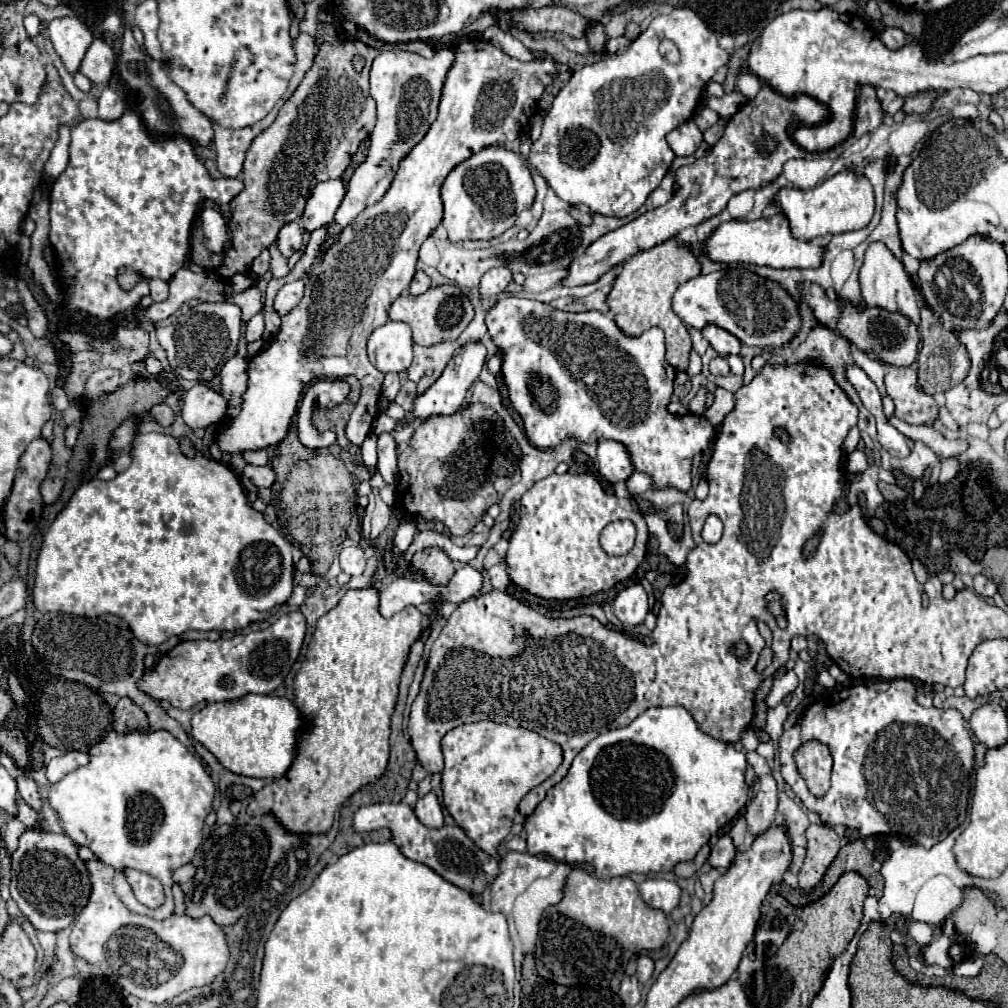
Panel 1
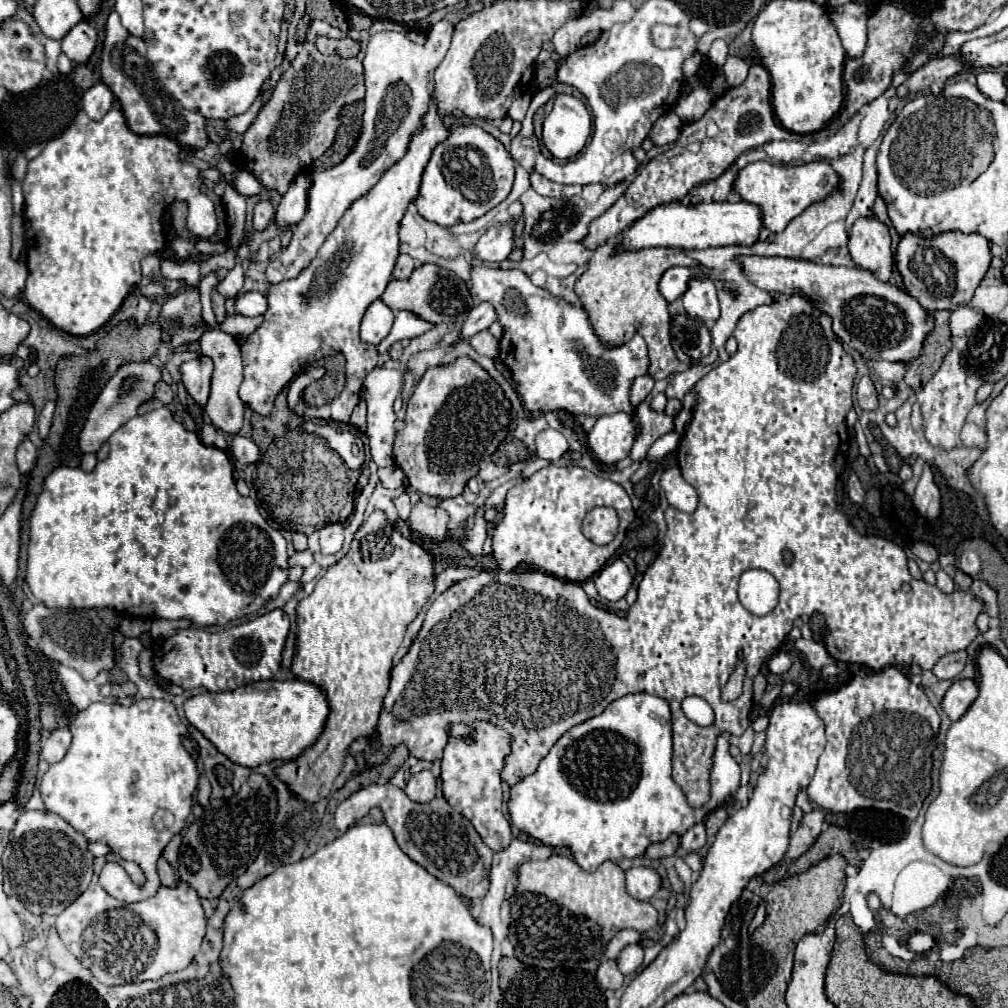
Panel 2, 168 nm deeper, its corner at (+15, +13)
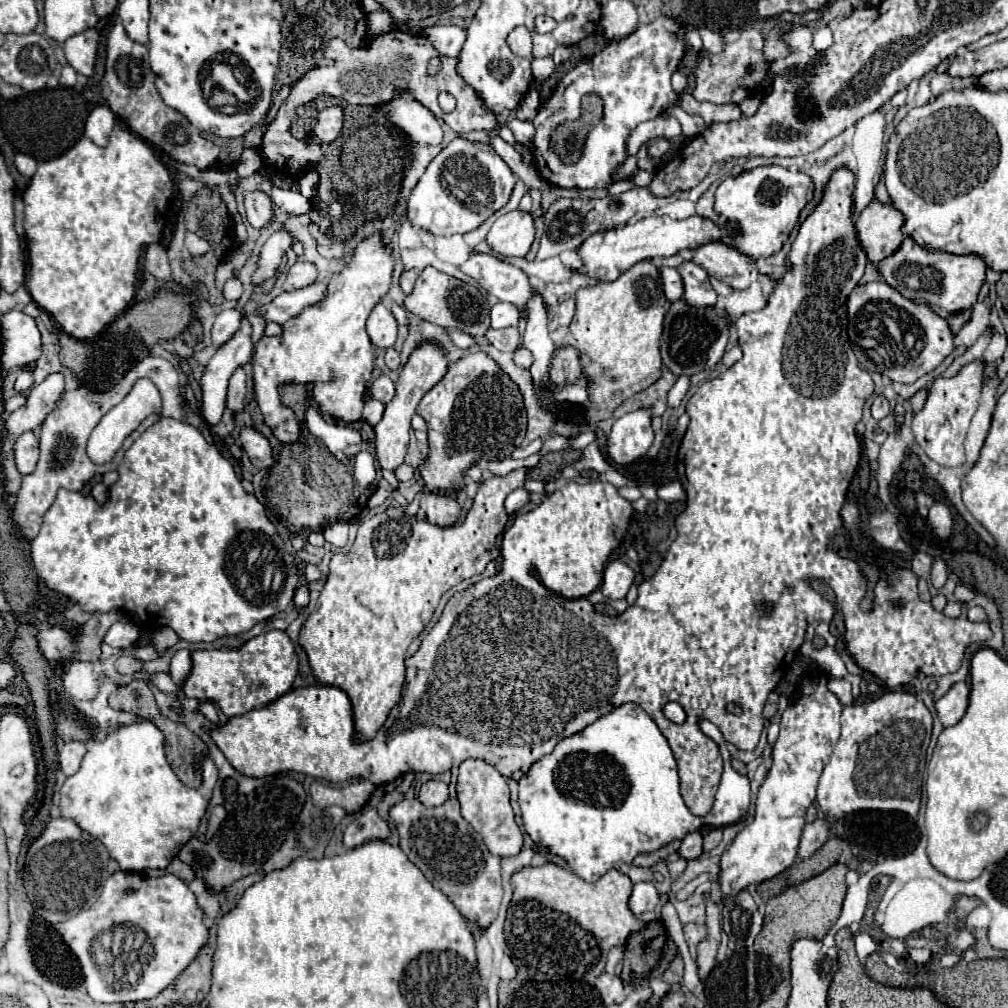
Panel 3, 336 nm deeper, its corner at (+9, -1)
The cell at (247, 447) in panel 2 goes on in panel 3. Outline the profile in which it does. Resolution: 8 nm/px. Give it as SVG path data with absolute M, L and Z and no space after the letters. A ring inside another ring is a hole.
M245 426L239 434L239 440L241 440L241 446L243 446L245 454L253 462L253 466L271 468L275 464L273 448L271 448L269 440L259 430L255 430L251 426Z

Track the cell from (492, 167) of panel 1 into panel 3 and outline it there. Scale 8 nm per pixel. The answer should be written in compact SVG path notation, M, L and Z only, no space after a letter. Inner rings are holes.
M457 136L431 160L425 174L421 176L417 186L411 190L411 194L407 198L407 218L413 226L417 226L429 234L441 234L441 236L465 234L465 232L471 232L477 226L481 226L495 210L503 208L509 202L513 186L515 186L515 174L495 154L495 150L489 144L469 142L461 136Z

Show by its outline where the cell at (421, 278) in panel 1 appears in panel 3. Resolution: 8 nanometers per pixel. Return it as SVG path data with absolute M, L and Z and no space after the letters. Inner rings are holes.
M405 270L405 272L401 274L401 280L399 280L401 290L403 290L405 294L411 294L415 280L417 280L417 272L413 272L413 270Z

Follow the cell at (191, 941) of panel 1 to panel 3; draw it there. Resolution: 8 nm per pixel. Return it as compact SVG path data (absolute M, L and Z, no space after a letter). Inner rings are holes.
M133 872L109 876L97 902L89 910L61 922L57 930L83 968L89 996L107 1004L155 998L193 962L209 936L195 894L181 878L173 874L149 878ZM139 964L143 964L143 980L127 980L137 978L135 970L141 968Z

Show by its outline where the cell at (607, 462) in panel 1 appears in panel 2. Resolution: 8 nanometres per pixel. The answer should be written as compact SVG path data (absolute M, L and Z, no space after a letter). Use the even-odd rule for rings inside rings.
M617 412L597 418L593 430L587 434L587 444L597 460L603 464L617 464L629 456L635 442L633 416Z

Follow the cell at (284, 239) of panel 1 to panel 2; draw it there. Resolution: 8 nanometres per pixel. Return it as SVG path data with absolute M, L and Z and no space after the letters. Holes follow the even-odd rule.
M269 200L257 202L255 212L253 212L253 228L255 230L265 230L271 224L273 218L275 218L275 210L273 210L271 202Z

